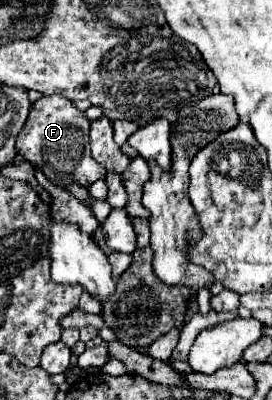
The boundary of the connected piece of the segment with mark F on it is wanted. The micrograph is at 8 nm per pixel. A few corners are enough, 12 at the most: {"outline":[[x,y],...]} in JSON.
{"outline":[[60,95],[30,107],[16,151],[54,185],[88,189],[84,111]]}

